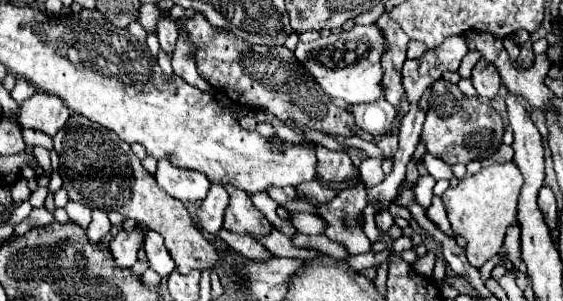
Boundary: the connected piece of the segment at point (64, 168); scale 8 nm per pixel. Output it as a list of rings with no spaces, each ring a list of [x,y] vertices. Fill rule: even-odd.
[[[77,113],[69,117],[65,127],[53,137],[53,143],[59,157],[57,171],[71,201],[83,203],[91,209],[101,209],[105,213],[117,211],[139,221],[143,227],[161,233],[165,237],[165,247],[169,249],[181,275],[187,275],[193,269],[209,271],[215,267],[217,251],[195,227],[191,213],[179,199],[173,199],[157,185],[155,177],[145,171],[141,159],[133,153],[129,143],[125,143],[123,149],[123,141],[119,137]],[[115,143],[119,143],[119,149]]]

